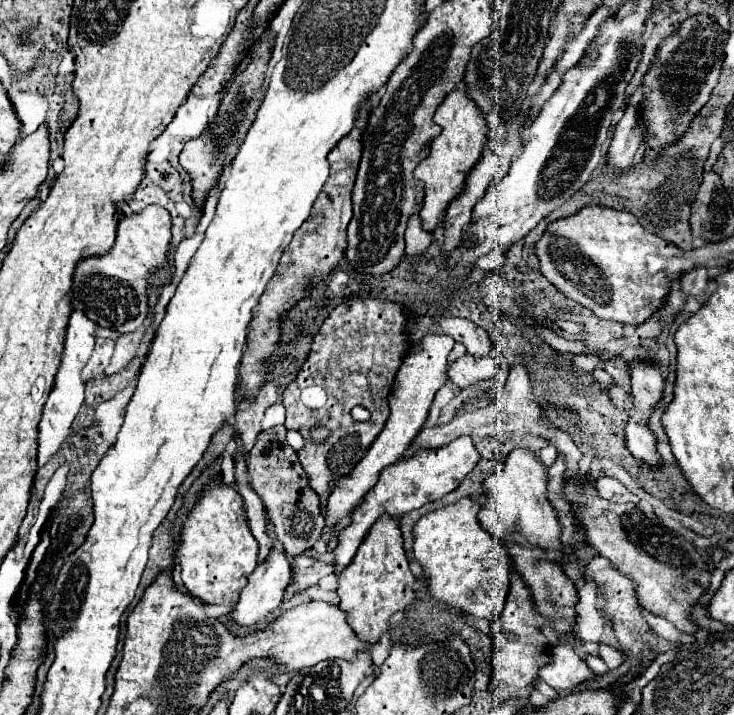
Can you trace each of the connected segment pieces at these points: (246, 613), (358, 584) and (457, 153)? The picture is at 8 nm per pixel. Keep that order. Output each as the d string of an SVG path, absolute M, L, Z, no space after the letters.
M274 548L268 558L256 566L256 570L248 576L248 584L246 588L240 592L240 600L234 612L230 612L230 620L232 624L238 626L256 626L260 622L266 620L266 616L276 610L282 600L284 600L284 590L288 588L288 584L292 582L292 568L290 562L286 558L286 554L280 548Z
M382 516L372 526L368 538L360 544L348 568L340 574L340 608L360 640L376 644L390 630L390 616L416 604L416 594L412 590L414 580L416 578L408 568L408 558L402 548L402 532L394 518Z
M454 90L446 96L442 106L438 106L434 114L434 122L442 126L442 132L438 138L432 140L430 154L426 160L420 162L414 176L424 182L424 204L420 210L422 228L430 234L436 232L436 228L444 228L444 214L448 204L464 190L464 182L468 172L478 164L482 150L486 146L486 120L478 114L478 108L474 102L466 98L466 90Z

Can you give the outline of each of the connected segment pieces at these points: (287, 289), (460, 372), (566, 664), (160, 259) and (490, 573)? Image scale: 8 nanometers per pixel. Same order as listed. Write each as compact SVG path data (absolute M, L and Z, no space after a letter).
M366 98L366 102L362 102L362 108L358 110L354 130L350 130L350 134L346 134L346 138L342 138L342 142L338 142L338 146L334 146L334 150L328 154L330 176L326 180L326 186L322 188L320 196L316 198L310 218L298 228L298 234L294 234L292 242L286 246L274 278L268 282L264 294L260 296L258 304L252 310L250 330L246 336L248 350L244 350L244 356L240 362L240 372L238 372L240 374L240 396L244 400L254 400L268 380L270 364L276 362L274 350L276 350L276 344L280 342L280 322L284 320L284 316L302 298L310 296L312 286L326 280L344 256L346 226L352 220L350 196L352 196L352 188L354 188L354 180L356 180L360 156L362 156L362 134L368 124L368 116L370 116L372 108L374 108L372 100Z
M470 354L462 356L460 360L456 360L454 364L450 364L448 370L448 378L458 386L458 388L468 388L476 382L488 380L496 374L498 364L494 358L474 358Z
M556 644L550 648L550 660L552 662L540 670L540 678L556 690L572 692L576 684L594 680L596 676L570 644Z
M146 206L142 212L132 216L120 216L118 228L116 228L116 242L110 252L102 256L88 256L82 258L76 264L74 276L72 276L72 310L82 310L92 322L96 322L102 328L110 328L114 332L126 334L134 332L138 326L142 326L144 318L148 316L148 274L152 274L156 268L166 264L166 252L170 248L170 214L162 206Z
M462 498L456 504L450 504L446 508L440 508L440 510L434 510L434 512L422 516L418 520L418 524L414 526L416 540L414 540L412 552L428 576L428 592L432 596L444 600L446 604L450 604L454 608L464 610L466 614L496 622L496 614L498 614L498 610L502 610L506 596L508 596L512 564L508 562L508 556L498 546L498 542L490 534L486 534L486 530L482 530L480 522L476 518L480 508L482 508L482 504L478 500Z

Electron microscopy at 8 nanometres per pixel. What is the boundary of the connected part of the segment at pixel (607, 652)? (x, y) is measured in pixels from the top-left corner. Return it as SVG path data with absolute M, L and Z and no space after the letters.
M600 644L600 658L608 664L610 670L618 668L624 662L624 654L620 650L614 650L614 648L606 646L606 644Z

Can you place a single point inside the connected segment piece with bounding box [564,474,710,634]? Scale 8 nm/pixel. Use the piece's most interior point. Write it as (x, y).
(670, 572)

